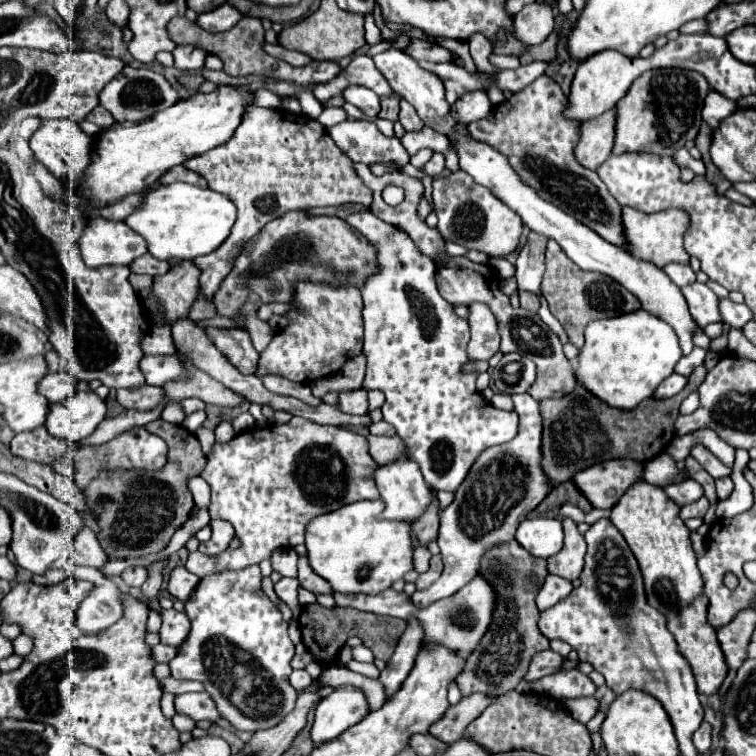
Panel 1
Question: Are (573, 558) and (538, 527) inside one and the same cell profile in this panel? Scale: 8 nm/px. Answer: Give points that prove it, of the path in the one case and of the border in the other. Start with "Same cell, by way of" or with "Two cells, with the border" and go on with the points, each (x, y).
Two cells, with the border (546, 559), (553, 557), (564, 546), (562, 521)

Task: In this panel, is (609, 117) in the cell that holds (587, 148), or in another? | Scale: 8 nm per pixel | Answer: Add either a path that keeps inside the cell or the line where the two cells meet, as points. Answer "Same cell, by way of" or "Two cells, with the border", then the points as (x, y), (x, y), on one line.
Same cell, by way of (599, 132)

